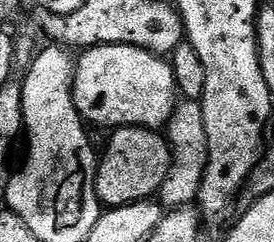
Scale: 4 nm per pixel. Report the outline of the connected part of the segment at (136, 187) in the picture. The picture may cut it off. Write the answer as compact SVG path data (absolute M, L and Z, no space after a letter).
M123 126L115 128L109 133L110 145L106 153L101 153L98 171L94 177L94 189L98 192L98 199L110 208L119 208L137 200L149 200L161 188L164 178L170 169L170 146L161 131L153 128L132 128Z

